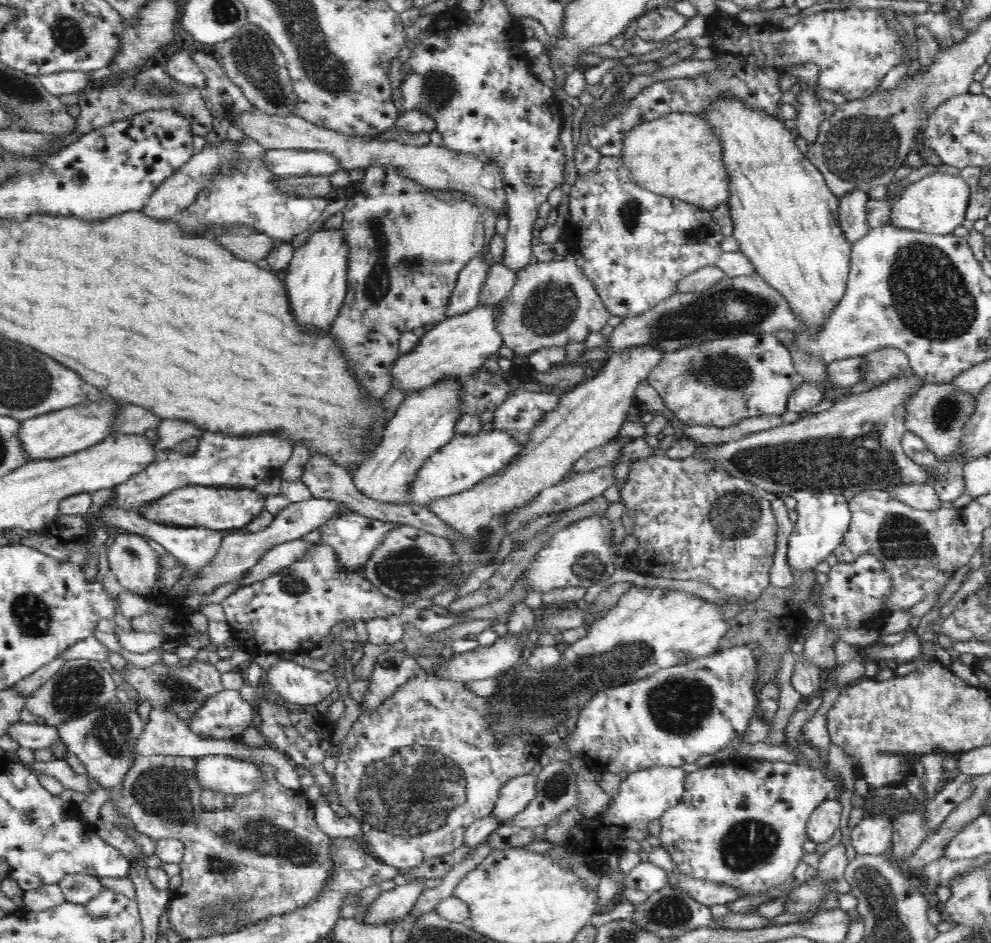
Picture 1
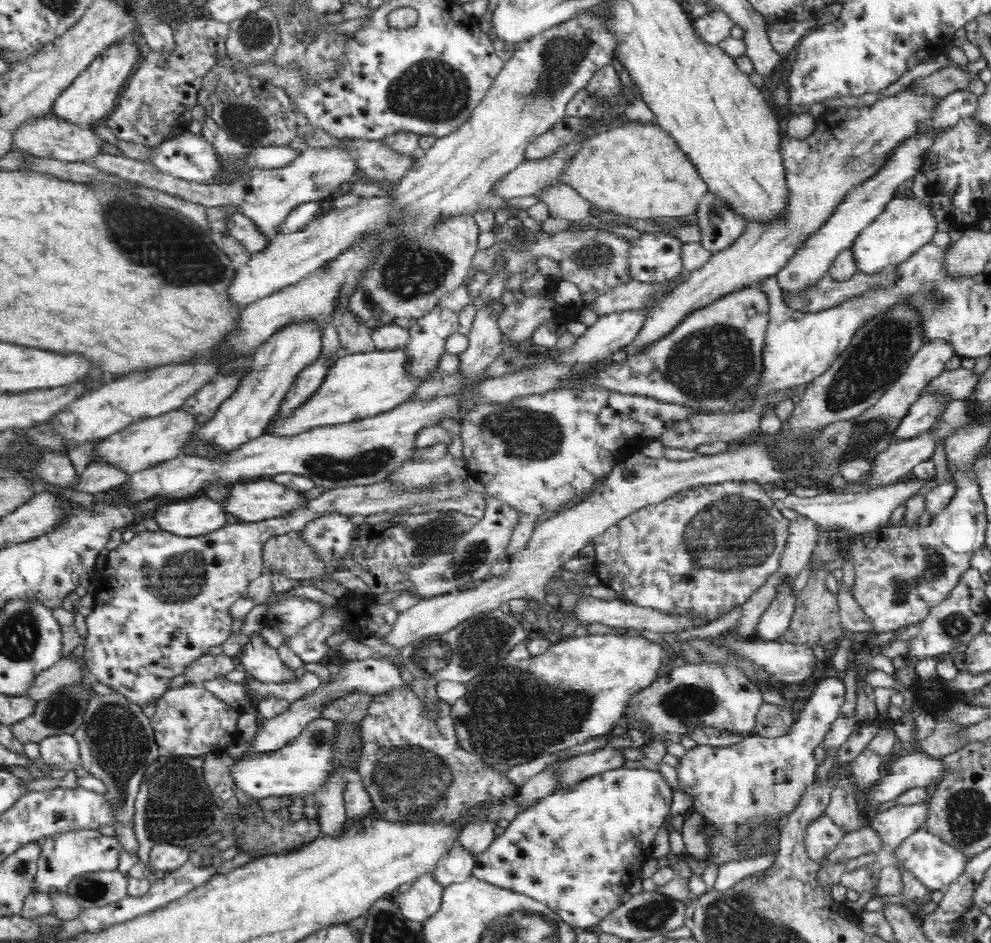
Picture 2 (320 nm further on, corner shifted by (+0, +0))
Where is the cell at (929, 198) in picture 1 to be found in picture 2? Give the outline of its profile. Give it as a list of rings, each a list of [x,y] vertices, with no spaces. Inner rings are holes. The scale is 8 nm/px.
[[[892,197],[884,206],[882,214],[874,218],[864,230],[858,233],[854,244],[854,257],[858,270],[873,275],[890,265],[906,260],[911,254],[922,248],[922,245],[932,242],[938,232],[938,217],[934,215],[932,205],[926,199]]]

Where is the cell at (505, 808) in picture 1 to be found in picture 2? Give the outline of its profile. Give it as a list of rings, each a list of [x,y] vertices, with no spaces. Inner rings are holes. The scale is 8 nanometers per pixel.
[[[480,820],[480,822],[468,822],[460,832],[458,842],[474,854],[482,854],[496,840],[497,820]]]

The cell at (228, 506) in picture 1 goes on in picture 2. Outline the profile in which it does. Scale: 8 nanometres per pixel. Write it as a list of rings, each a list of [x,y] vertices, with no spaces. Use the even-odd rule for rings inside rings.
[[[259,478],[229,485],[229,493],[222,499],[221,508],[238,522],[253,523],[282,516],[307,500],[302,493]]]

